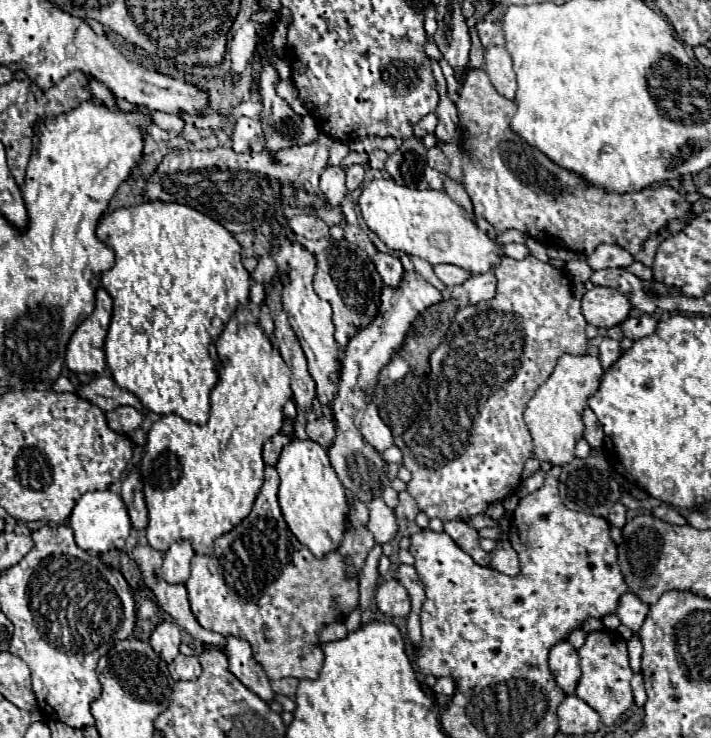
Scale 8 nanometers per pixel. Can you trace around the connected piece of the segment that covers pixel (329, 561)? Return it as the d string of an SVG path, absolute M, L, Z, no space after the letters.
M265 467L265 483L249 517L215 541L213 555L195 553L187 593L199 625L247 639L269 679L315 679L323 663L317 635L327 623L343 621L359 605L359 585L345 579L339 553L331 551L317 559L297 541L281 515L277 487L275 467Z

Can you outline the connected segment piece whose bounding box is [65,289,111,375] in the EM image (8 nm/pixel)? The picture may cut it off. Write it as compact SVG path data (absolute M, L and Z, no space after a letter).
M97 289L95 311L77 327L69 345L65 365L73 373L93 373L101 375L107 367L105 363L105 335L111 321L111 297L105 289Z

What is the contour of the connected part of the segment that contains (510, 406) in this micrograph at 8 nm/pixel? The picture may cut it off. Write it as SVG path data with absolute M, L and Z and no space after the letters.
M533 255L521 261L503 257L493 271L497 277L497 295L491 301L467 305L455 315L445 341L431 353L427 419L403 433L403 465L413 475L407 483L407 491L429 519L437 517L443 523L483 513L489 503L503 501L519 487L523 465L533 457L533 439L523 419L525 407L539 385L553 373L555 361L563 353L583 355L587 345L587 321L563 271Z

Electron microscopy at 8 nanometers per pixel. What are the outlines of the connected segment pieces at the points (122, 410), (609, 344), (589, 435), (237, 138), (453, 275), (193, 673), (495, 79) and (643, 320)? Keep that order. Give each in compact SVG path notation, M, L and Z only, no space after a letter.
M117 407L105 415L107 415L109 427L121 435L129 435L143 421L143 415L135 407Z
M605 337L603 339L603 343L599 345L599 359L601 359L601 365L603 365L603 369L607 369L607 367L611 367L617 359L619 359L619 355L621 355L621 347L619 347L619 341L615 341L615 339L611 339L611 337Z
M587 407L583 413L583 421L585 421L585 439L591 447L591 451L601 451L603 447L603 429L599 429L599 421L597 417L591 413L591 409Z
M239 117L235 129L231 131L231 147L237 153L245 151L263 151L267 147L265 135L261 129L261 123L257 119L249 117Z
M435 265L433 271L435 271L435 275L437 275L447 287L451 287L451 285L461 285L461 283L465 283L465 281L471 277L471 273L467 273L465 269L457 267L457 265Z
M179 653L171 663L169 663L169 673L173 679L197 679L201 673L201 665L199 659L195 655L187 657L183 653Z
M505 47L485 49L485 73L489 75L495 91L507 99L515 99L517 83L511 67L511 57Z
M641 315L641 317L629 317L623 325L623 335L637 341L641 337L647 337L651 335L655 329L657 329L657 319L651 317L651 315Z

